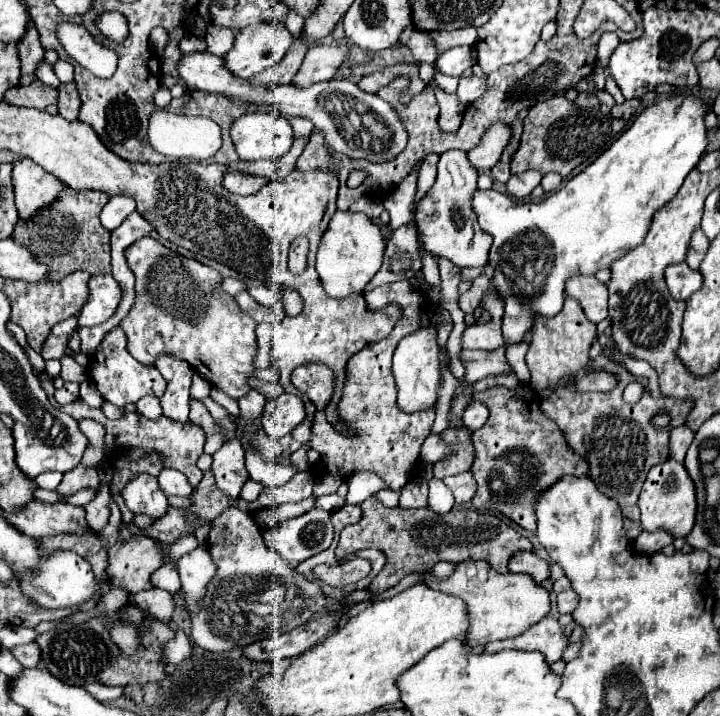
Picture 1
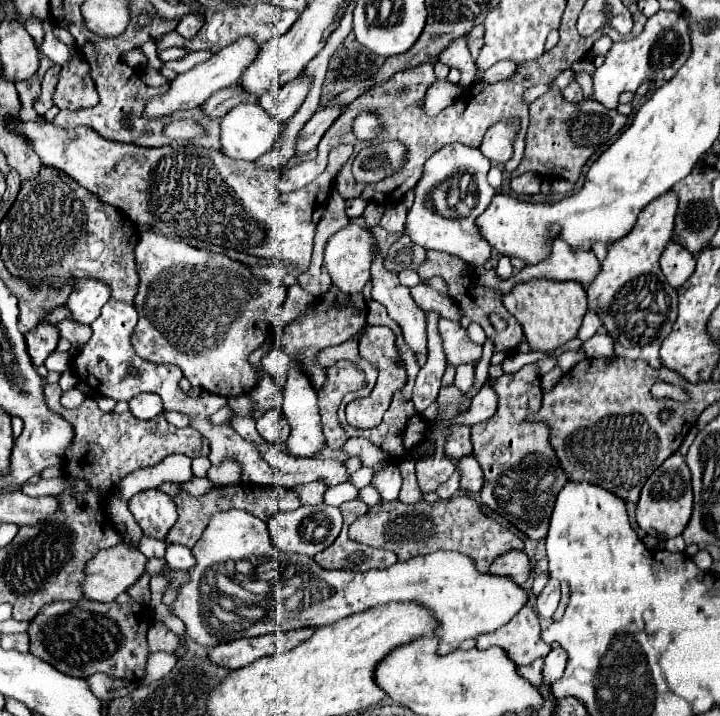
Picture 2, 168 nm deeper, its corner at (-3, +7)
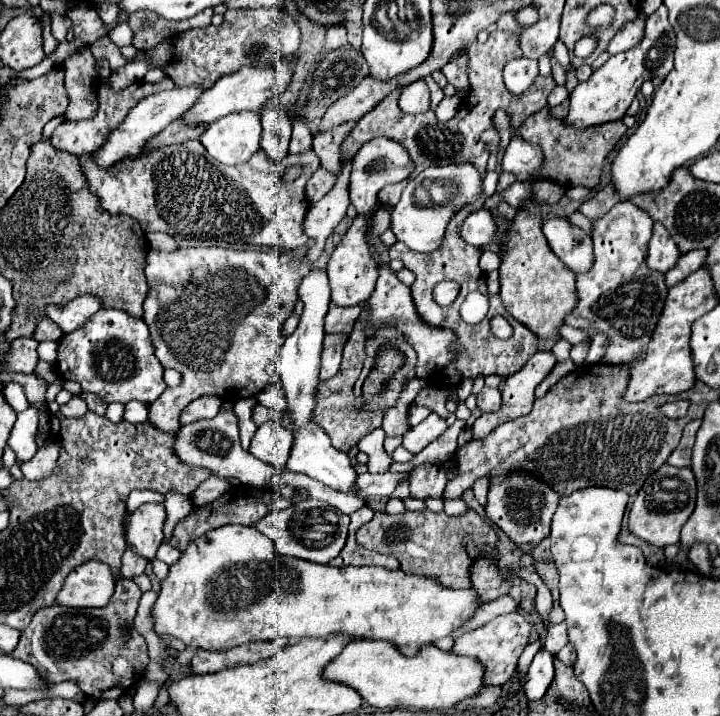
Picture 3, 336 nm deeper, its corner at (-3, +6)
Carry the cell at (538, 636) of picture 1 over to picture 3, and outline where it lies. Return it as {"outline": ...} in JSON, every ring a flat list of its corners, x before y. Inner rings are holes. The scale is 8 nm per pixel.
{"outline":[[513,611,507,615,499,615,487,625,457,637,453,653,477,657,485,665,485,673,487,673,485,685,505,685,515,675,519,657,529,645,529,635,531,635,531,623,527,621,527,617,521,611]]}

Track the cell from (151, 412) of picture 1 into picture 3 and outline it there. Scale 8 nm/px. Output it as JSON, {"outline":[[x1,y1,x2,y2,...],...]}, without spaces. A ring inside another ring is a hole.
{"outline":[[129,401,125,405,123,419,127,419,129,423,145,423,147,421,147,413,149,413,149,405,143,405,139,401]]}

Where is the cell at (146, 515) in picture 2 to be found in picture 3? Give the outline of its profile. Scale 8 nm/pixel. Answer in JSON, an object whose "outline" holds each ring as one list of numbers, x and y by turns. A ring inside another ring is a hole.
{"outline":[[143,503,141,507,137,507,127,523,127,541,133,545,133,551,143,555,145,559,153,559,159,545,163,543,163,525,165,525,167,513,165,507,161,503]]}

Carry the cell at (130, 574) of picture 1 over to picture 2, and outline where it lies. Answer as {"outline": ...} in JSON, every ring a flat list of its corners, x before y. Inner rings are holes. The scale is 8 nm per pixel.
{"outline":[[125,542,111,550,101,550,85,564,85,580,81,582,83,598,95,602,113,602,123,590,137,582,145,572,147,558,139,550,131,550]]}

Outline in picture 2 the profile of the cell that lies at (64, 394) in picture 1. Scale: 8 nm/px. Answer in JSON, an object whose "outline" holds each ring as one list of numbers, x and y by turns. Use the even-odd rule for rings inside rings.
{"outline":[[71,388,69,392,63,392,63,396,61,396,61,404,65,408,79,408,83,404,83,400,85,400,85,394,79,392,77,388]]}

